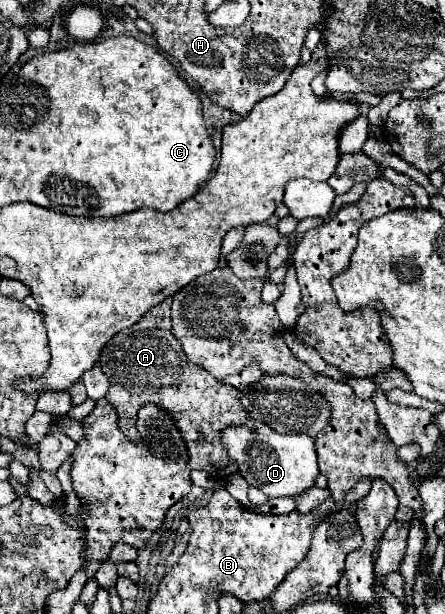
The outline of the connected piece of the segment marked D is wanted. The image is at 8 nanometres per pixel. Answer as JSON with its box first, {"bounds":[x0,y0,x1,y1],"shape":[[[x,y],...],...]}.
{"bounds":[223,420,319,498],"shape":[[[247,420],[245,426],[223,430],[223,444],[247,484],[259,488],[267,498],[299,496],[313,488],[319,476],[313,438],[307,438],[307,434],[279,434],[259,420]]]}

